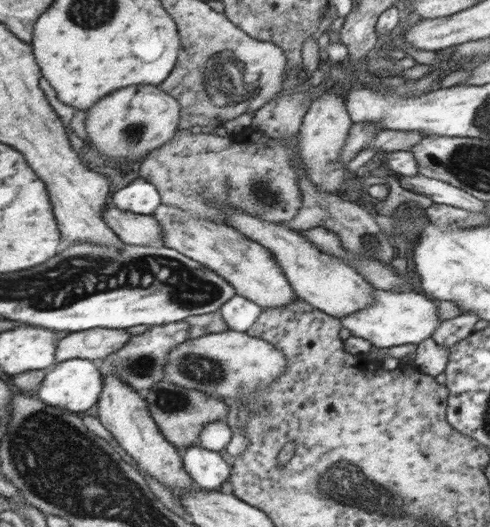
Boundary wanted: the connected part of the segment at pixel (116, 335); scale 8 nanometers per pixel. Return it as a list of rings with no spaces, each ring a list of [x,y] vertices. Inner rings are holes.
[[[96,328],[64,334],[56,351],[56,361],[90,359],[98,362],[127,345],[131,339],[133,336],[123,329]]]

